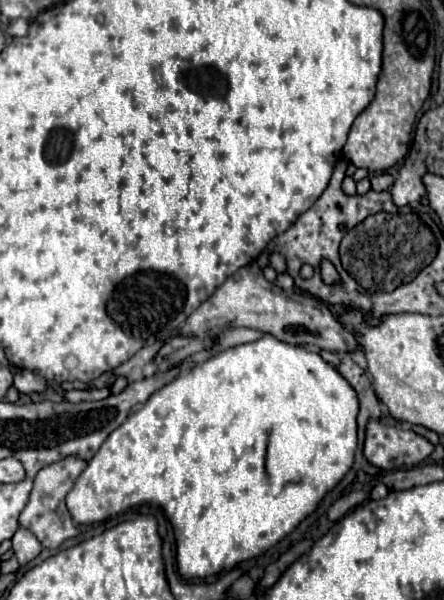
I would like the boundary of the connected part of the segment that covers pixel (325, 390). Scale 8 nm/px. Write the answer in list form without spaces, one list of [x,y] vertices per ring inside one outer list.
[[[264,334],[256,342],[240,344],[228,350],[222,350],[220,354],[208,358],[204,364],[194,366],[188,374],[178,376],[164,388],[156,390],[148,402],[132,412],[126,422],[116,428],[106,442],[100,446],[96,456],[88,462],[86,470],[78,476],[74,488],[66,496],[66,506],[78,524],[92,524],[102,522],[120,514],[122,510],[148,502],[148,504],[158,504],[164,508],[176,536],[176,562],[178,562],[178,572],[182,578],[204,578],[218,574],[222,570],[232,570],[236,564],[242,560],[250,560],[254,556],[264,554],[272,546],[276,546],[282,538],[286,538],[304,518],[308,518],[322,502],[322,498],[346,476],[346,472],[354,464],[354,452],[358,448],[358,416],[360,404],[356,390],[348,384],[348,380],[328,362],[322,360],[318,352],[310,352],[304,346],[290,346],[286,342],[276,340],[270,334]]]

